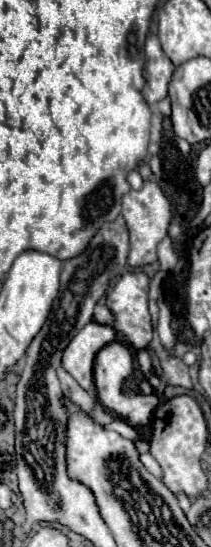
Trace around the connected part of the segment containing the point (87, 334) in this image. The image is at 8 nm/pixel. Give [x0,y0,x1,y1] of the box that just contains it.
[63,322,115,394]

